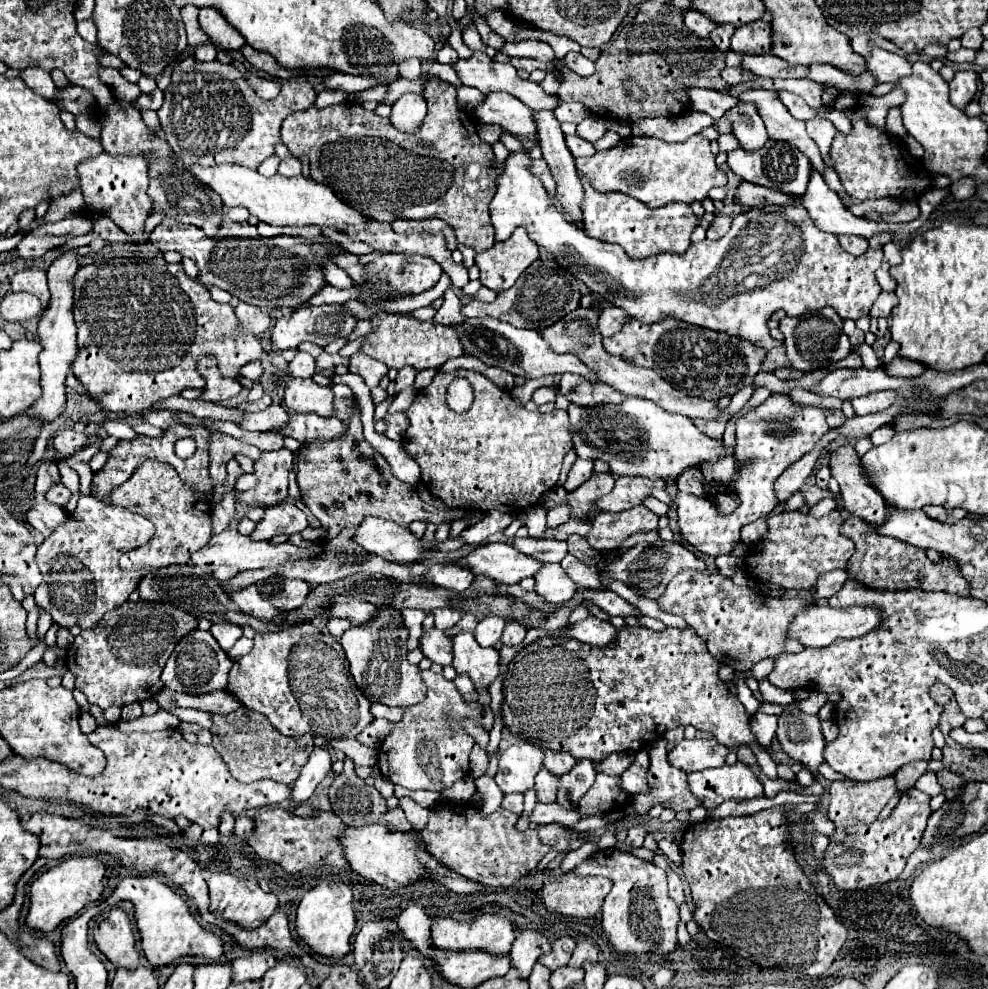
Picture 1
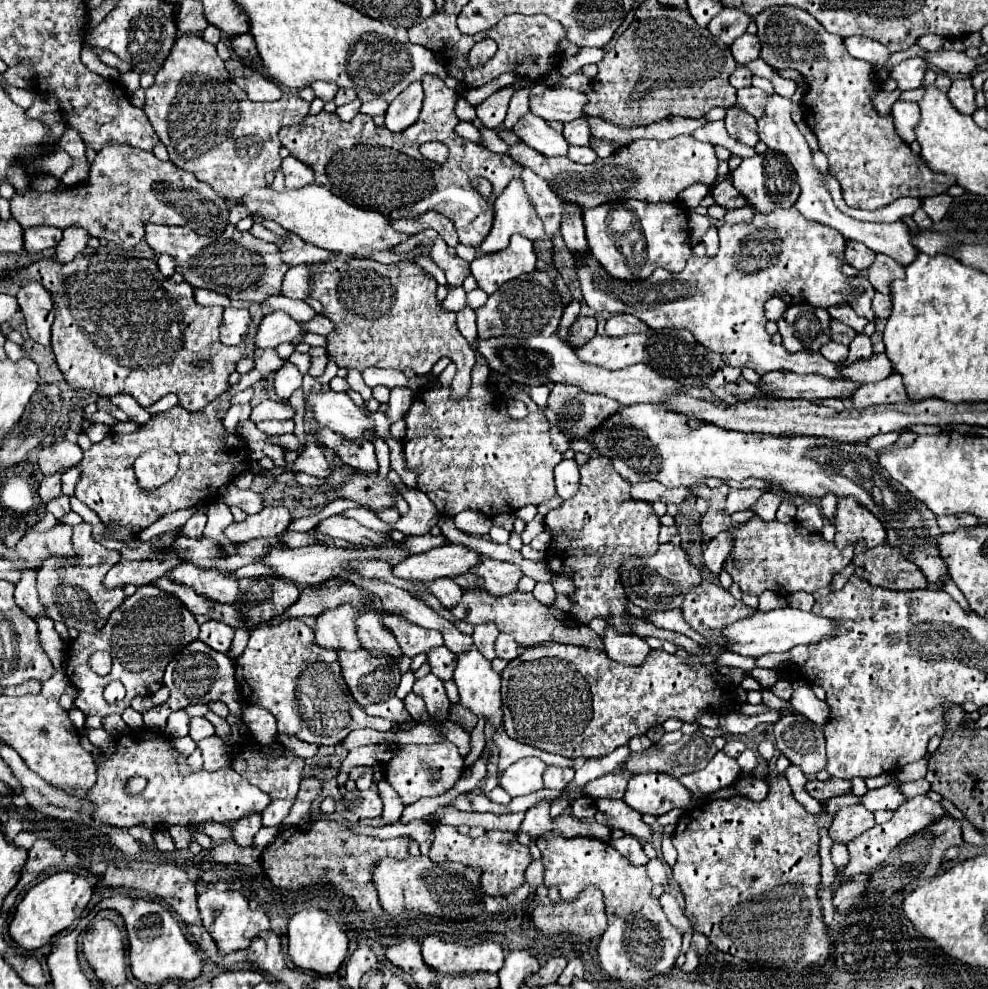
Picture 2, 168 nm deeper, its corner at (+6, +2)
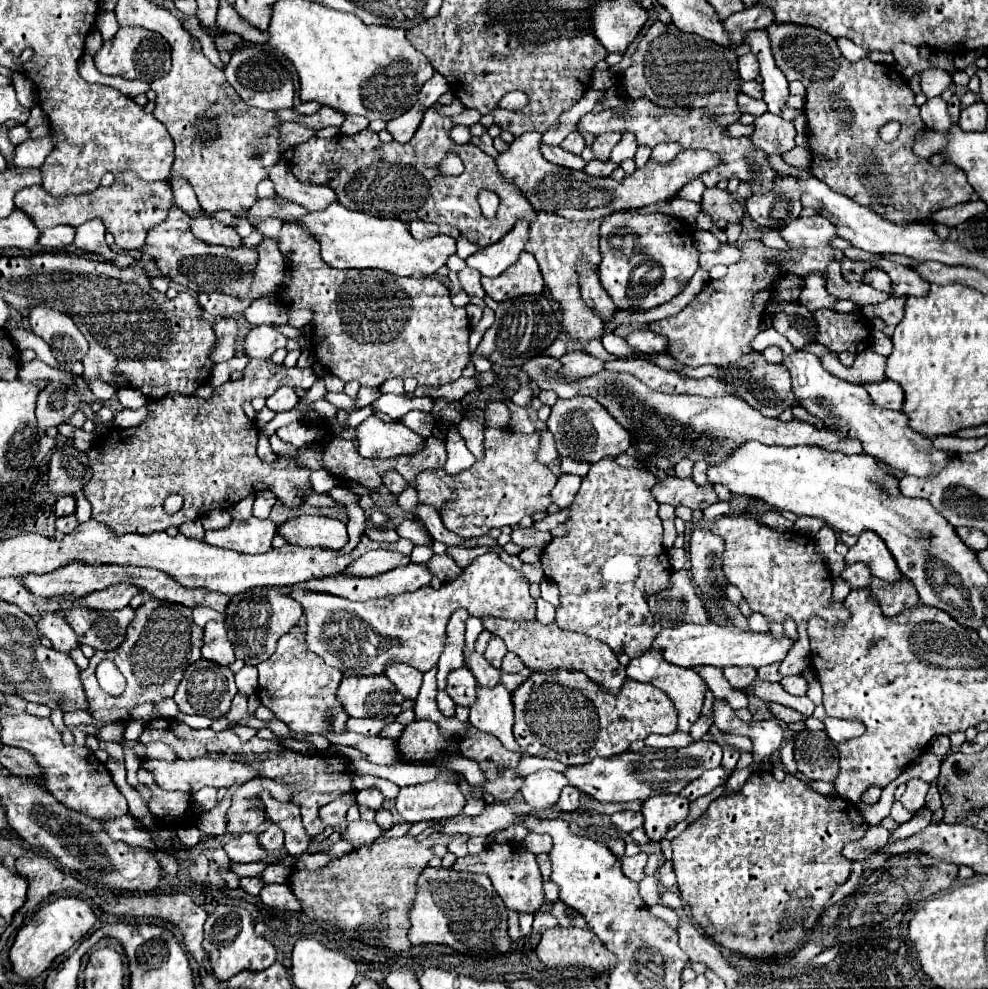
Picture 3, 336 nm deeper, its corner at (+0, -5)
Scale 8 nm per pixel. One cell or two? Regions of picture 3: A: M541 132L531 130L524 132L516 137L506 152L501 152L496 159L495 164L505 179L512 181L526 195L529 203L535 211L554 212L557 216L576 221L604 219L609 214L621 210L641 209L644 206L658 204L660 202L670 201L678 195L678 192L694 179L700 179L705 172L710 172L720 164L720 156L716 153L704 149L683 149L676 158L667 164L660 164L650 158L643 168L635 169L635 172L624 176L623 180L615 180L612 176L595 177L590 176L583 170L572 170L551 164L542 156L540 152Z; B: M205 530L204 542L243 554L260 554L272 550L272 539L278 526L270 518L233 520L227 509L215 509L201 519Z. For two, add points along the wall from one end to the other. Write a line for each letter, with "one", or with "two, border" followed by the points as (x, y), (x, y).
A: one
B: two, border (233, 520), (219, 529), (205, 531)

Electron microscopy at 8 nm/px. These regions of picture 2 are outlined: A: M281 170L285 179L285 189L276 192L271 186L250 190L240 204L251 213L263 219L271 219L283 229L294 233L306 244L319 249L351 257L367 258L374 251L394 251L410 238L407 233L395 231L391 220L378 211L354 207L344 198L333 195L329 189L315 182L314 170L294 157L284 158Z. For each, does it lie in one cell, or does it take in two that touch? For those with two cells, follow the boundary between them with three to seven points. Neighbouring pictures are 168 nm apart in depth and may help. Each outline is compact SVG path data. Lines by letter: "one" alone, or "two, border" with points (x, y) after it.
A: two, border (315, 182), (300, 188), (285, 188)

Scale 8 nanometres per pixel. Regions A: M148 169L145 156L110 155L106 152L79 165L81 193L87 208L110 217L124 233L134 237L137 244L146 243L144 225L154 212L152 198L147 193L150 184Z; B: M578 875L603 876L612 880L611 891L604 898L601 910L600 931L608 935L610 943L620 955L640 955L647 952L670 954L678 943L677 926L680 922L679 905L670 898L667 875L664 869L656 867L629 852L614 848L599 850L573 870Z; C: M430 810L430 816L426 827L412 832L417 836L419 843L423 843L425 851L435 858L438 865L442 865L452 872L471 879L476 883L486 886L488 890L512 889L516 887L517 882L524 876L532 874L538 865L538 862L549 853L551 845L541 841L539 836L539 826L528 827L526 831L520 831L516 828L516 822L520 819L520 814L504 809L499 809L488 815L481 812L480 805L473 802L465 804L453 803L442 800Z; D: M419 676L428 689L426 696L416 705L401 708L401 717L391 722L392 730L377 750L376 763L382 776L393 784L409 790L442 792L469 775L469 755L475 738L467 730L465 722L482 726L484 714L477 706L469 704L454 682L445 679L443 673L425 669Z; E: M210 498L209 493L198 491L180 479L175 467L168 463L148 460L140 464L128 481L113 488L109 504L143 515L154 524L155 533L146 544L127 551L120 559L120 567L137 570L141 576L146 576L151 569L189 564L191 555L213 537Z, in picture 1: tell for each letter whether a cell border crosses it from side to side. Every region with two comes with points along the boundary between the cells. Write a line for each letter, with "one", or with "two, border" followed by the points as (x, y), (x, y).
A: one
B: one
C: one
D: one
E: one

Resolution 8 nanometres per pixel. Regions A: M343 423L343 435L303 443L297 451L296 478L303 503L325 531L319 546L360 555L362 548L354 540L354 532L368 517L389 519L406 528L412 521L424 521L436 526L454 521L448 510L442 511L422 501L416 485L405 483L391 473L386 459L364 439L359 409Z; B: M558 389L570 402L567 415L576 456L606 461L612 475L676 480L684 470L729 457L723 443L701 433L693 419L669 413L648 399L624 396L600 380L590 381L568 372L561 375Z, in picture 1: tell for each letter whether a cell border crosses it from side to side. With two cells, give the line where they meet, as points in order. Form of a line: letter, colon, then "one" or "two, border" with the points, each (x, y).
A: one
B: two, border (625, 396), (618, 403), (603, 402), (593, 406), (581, 406), (575, 402), (570, 402)

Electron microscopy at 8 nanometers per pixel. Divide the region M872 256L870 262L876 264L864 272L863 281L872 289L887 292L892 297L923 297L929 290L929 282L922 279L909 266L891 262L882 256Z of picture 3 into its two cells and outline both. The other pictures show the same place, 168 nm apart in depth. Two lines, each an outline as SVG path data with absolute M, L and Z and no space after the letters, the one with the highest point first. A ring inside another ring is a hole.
M870 254L870 262L874 262L875 267L884 270L891 281L892 297L923 297L926 296L929 290L929 282L922 279L918 273L912 270L909 266L902 266L891 262L882 256L872 256Z
M873 266L872 269L864 272L863 281L872 287L872 289L891 293L890 277L881 268Z

